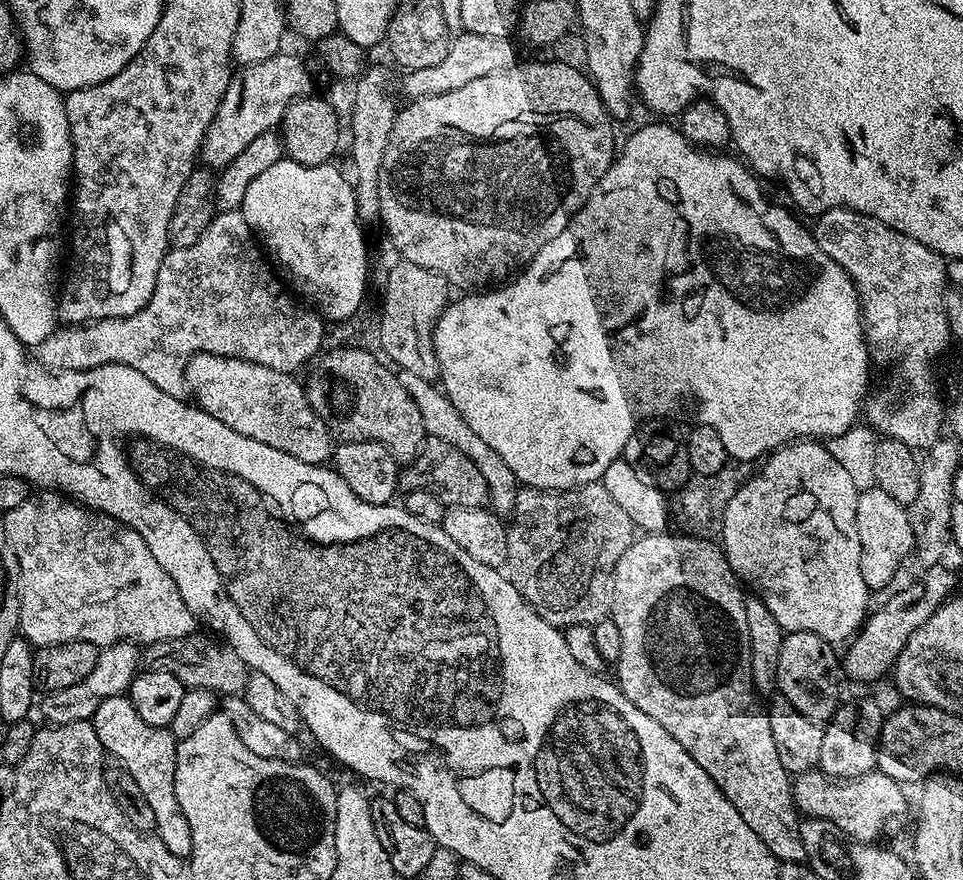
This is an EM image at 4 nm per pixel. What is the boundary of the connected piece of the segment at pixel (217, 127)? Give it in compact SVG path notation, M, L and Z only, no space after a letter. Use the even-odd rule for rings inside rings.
M281 50L262 62L245 64L233 75L200 148L199 159L203 163L205 160L209 169L225 168L246 150L246 146L250 146L250 142L254 142L254 138L258 138L258 134L273 131L284 111L309 91L307 66L298 57L287 56L286 52Z

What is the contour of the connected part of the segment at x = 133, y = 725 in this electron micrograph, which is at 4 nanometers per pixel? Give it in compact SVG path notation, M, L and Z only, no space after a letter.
M127 695L111 696L98 706L91 719L108 756L117 756L124 769L132 775L144 804L152 811L155 835L174 853L185 858L192 855L190 826L178 806L178 798L172 793L174 770L176 769L176 745L178 743L168 728L155 728L150 722L142 722L142 714L134 710Z

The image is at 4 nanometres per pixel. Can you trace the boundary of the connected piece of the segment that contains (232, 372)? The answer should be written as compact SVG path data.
M195 352L184 368L187 391L191 399L210 418L218 418L222 426L230 426L232 432L242 434L246 439L262 442L262 446L274 446L282 454L290 454L307 464L323 465L331 461L334 447L332 431L324 425L322 418L310 406L308 394L303 383L296 381L291 372L274 370L270 366L255 364L249 360L239 360L237 356L219 356L209 352Z

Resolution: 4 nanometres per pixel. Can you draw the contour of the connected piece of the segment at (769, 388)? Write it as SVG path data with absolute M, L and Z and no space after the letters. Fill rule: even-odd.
M648 124L645 128L638 129L625 144L623 141L612 165L606 170L603 178L597 182L596 188L590 194L588 201L573 214L572 220L569 221L566 228L560 234L555 235L554 238L550 238L550 242L546 242L546 246L542 246L542 250L538 250L538 254L534 254L534 258L519 269L514 278L509 279L507 283L495 290L480 290L475 294L461 295L464 296L461 300L453 299L448 307L436 317L436 331L432 334L432 343L442 365L443 391L458 410L458 414L462 414L462 418L466 418L466 422L470 422L470 430L474 430L474 434L478 434L478 438L482 438L482 442L486 442L486 446L490 446L490 450L494 450L494 454L498 454L498 458L502 458L502 462L506 462L506 466L510 466L510 470L515 474L521 485L550 490L551 492L564 492L567 488L580 488L583 484L603 481L606 466L610 466L610 462L623 457L624 447L630 438L630 434L634 434L637 428L647 421L644 420L647 416L689 416L689 421L714 426L714 430L718 430L718 434L722 434L722 442L726 442L726 450L733 461L756 459L759 461L765 454L771 453L789 442L796 442L801 438L837 436L857 423L862 412L862 405L870 392L870 389L868 389L868 351L870 351L870 348L866 343L864 334L859 294L852 283L851 277L848 276L842 266L832 261L819 248L819 242L808 228L804 229L786 209L771 204L764 197L764 192L760 189L761 181L756 173L744 163L743 159L737 158L735 155L732 155L733 157L711 156L708 152L711 151L701 150L699 147L693 146L680 133L679 127L673 125L671 128L668 124Z

